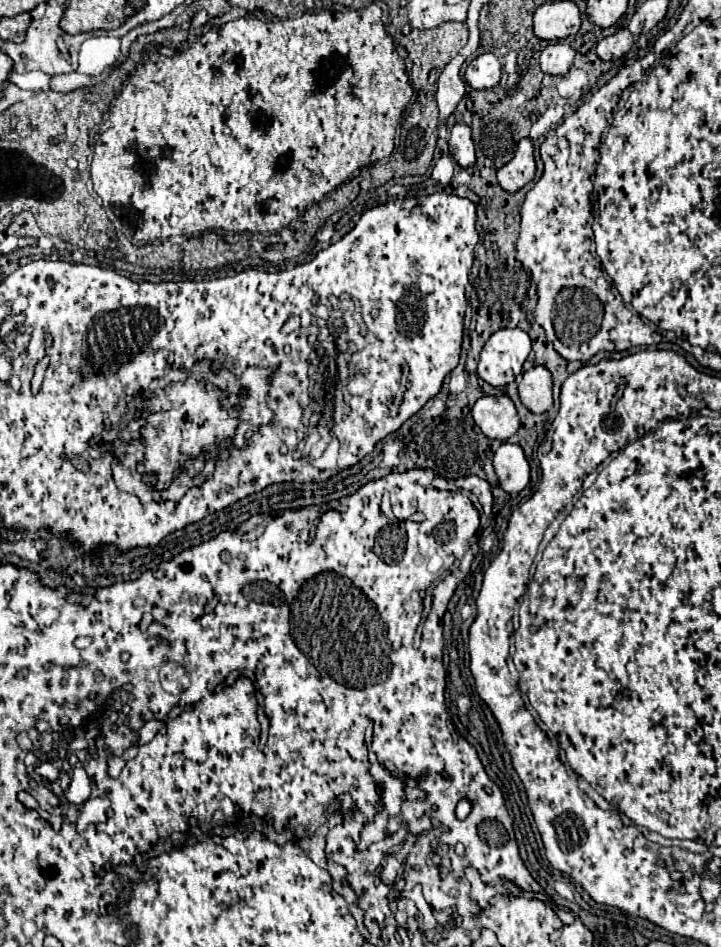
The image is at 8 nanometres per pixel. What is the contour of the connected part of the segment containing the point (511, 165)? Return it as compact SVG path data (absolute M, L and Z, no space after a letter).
M522 138L518 142L518 150L514 158L498 170L498 184L506 192L514 194L522 186L526 186L534 178L534 174L536 174L536 164L534 164L532 142L528 138Z

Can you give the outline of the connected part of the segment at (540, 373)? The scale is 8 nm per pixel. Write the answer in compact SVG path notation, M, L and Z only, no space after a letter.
M534 366L524 372L522 382L518 384L518 394L522 404L534 412L544 414L552 408L552 376L544 366Z

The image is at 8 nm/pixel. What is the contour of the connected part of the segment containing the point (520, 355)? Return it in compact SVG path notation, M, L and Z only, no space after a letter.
M502 328L484 344L478 360L478 376L494 388L512 384L530 354L530 336L520 328Z

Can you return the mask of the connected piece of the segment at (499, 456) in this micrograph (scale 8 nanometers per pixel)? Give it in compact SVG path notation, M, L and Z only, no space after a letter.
M504 442L494 454L494 470L500 486L508 494L518 494L530 482L530 466L518 444Z

